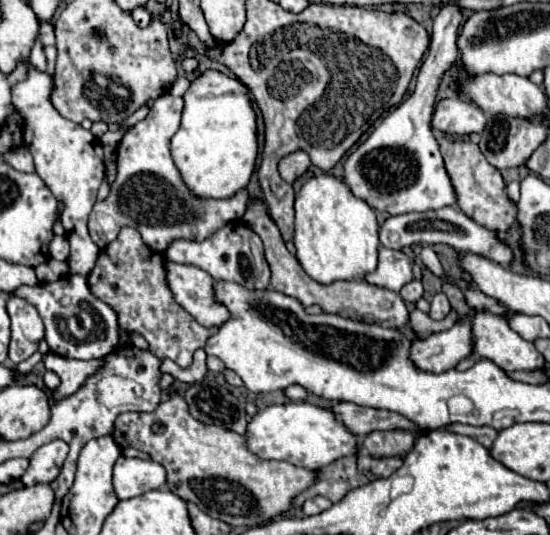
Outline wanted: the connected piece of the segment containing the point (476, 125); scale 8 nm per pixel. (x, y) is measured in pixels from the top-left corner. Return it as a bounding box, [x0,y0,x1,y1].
[430,97,486,135]

